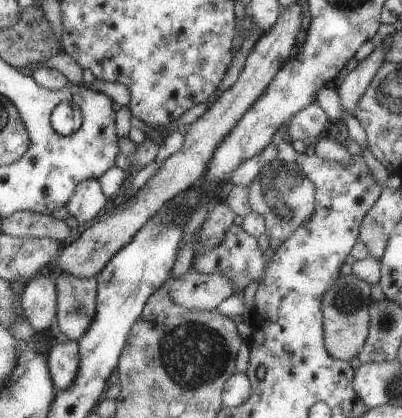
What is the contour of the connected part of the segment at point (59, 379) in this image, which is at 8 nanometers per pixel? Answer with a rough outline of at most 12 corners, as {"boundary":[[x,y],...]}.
{"boundary":[[78,341],[55,343],[48,354],[55,390],[74,383]]}

